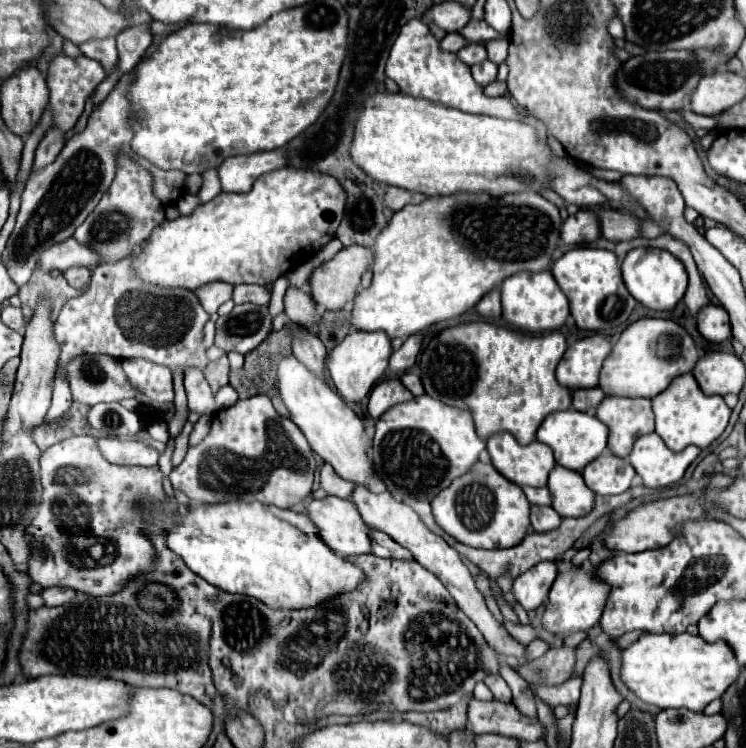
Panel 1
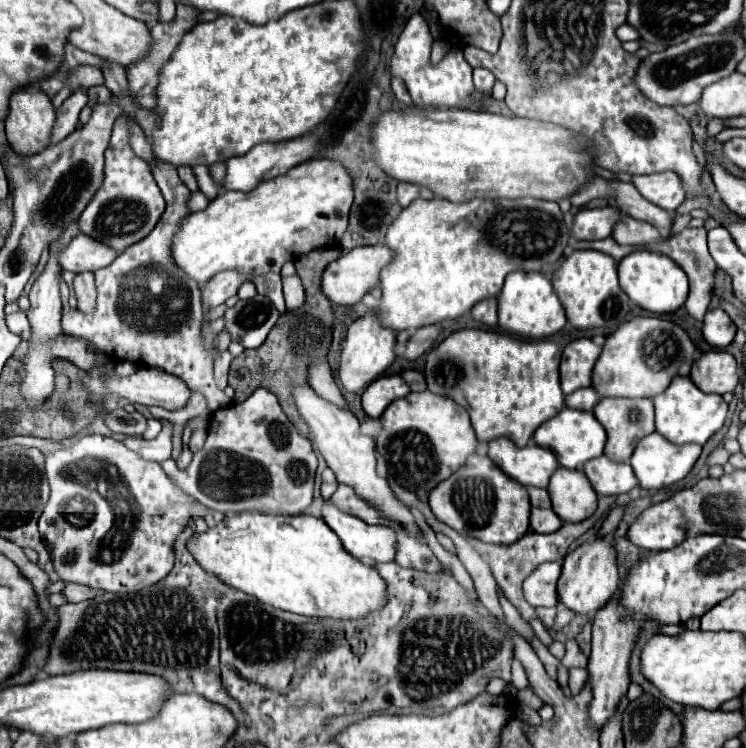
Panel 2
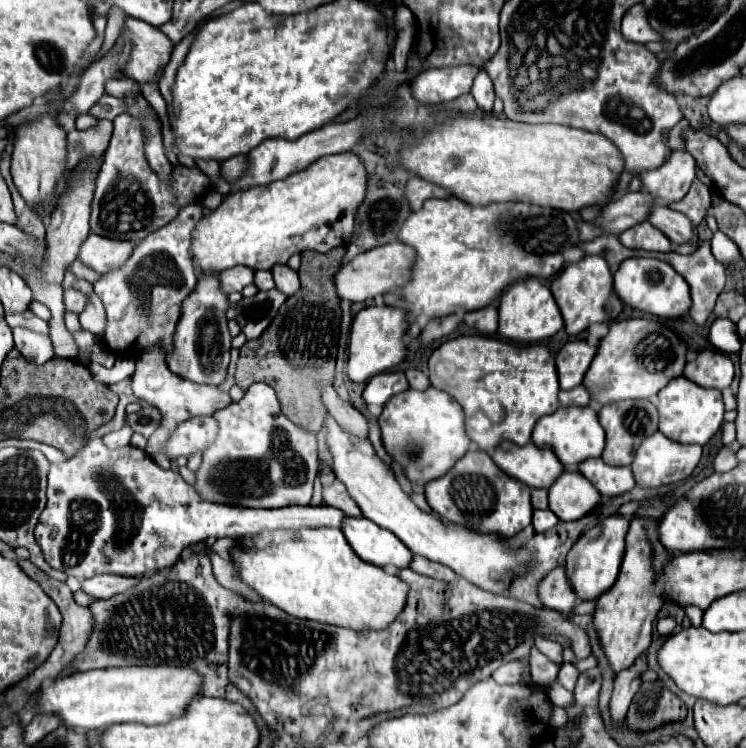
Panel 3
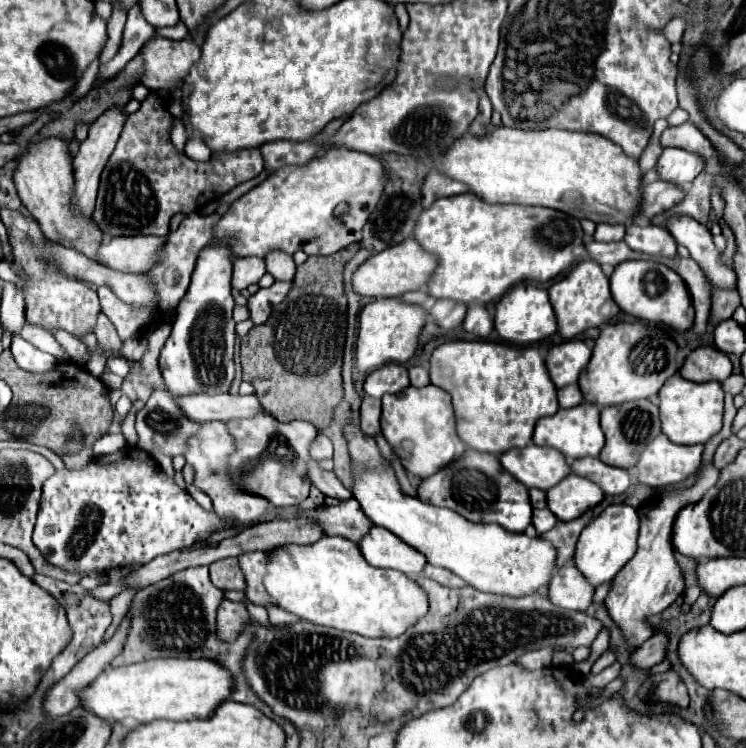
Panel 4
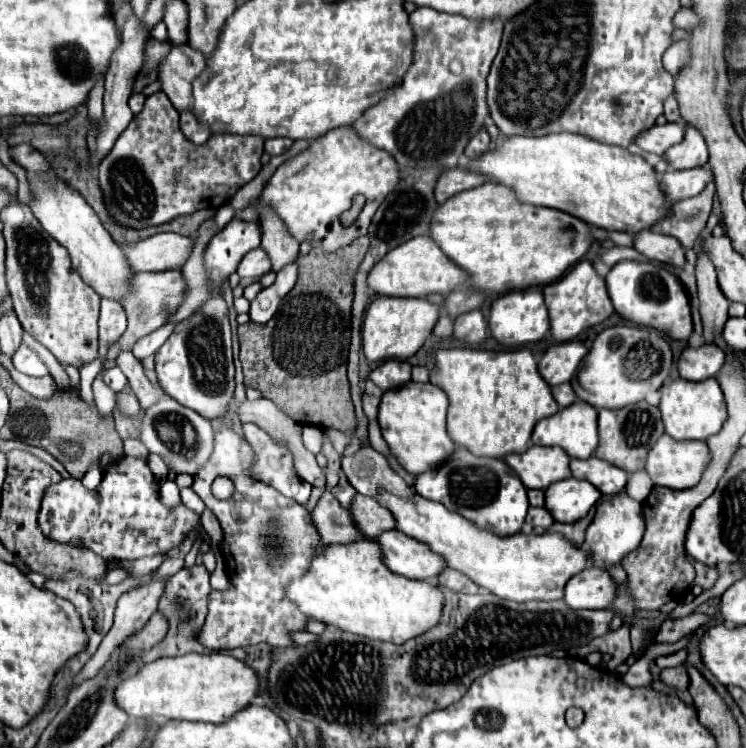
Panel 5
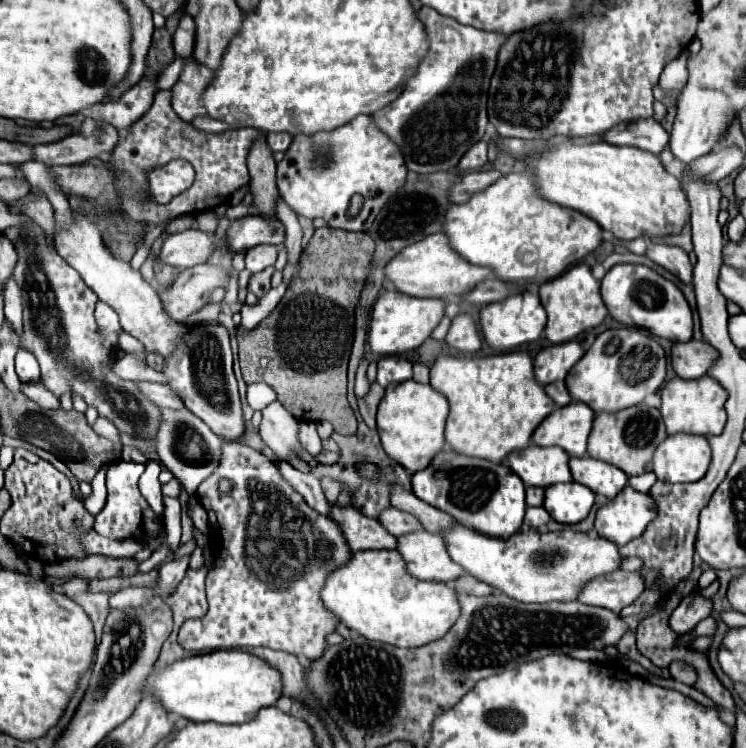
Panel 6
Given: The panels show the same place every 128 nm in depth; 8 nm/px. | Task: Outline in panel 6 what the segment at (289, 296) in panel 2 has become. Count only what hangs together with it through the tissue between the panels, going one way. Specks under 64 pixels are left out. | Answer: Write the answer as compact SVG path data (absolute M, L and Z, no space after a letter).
M262 132L248 150L248 172L250 172L250 192L254 194L254 206L264 214L274 218L274 202L278 198L276 188L276 162L272 150L266 144L266 134Z

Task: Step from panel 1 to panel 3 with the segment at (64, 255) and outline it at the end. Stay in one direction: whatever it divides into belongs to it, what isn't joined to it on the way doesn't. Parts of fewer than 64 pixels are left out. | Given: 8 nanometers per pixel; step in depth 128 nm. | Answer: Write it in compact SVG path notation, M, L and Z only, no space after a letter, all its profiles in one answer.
M90 234L82 244L78 258L80 262L88 264L96 272L106 274L122 268L122 264L130 258L134 248L136 248L136 242L130 242L130 240L108 240L104 236Z

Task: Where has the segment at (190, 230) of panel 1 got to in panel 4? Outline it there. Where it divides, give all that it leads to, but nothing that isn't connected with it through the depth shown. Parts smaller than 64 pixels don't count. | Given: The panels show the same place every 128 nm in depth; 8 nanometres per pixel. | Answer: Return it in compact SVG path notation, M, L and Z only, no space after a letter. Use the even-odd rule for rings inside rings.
M344 146L328 148L324 154L314 156L304 166L284 166L274 170L262 184L252 188L248 194L238 198L232 204L232 210L226 212L220 222L214 228L214 238L232 238L232 252L234 256L260 256L264 258L270 250L284 250L294 254L296 250L302 250L306 254L316 256L328 256L342 248L346 248L352 242L362 240L362 228L368 222L370 214L374 212L382 190L388 182L388 176L384 172L382 162L376 156L354 152ZM340 202L348 202L350 210L348 214L336 218L334 208Z

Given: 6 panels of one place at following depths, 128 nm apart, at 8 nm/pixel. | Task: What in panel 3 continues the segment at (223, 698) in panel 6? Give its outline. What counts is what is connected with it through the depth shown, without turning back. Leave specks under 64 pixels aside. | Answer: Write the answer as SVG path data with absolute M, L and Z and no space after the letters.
M122 666L74 672L62 680L54 680L42 692L36 692L40 712L54 712L64 724L78 730L110 728L122 722L162 724L186 714L190 702L202 696L202 674L192 668L178 666Z

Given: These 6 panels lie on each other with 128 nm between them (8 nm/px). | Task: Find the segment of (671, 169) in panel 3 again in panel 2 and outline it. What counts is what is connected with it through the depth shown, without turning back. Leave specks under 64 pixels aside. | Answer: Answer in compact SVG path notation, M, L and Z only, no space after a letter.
M672 170L662 174L634 176L634 186L646 200L670 212L676 210L676 206L680 206L686 198L684 182Z

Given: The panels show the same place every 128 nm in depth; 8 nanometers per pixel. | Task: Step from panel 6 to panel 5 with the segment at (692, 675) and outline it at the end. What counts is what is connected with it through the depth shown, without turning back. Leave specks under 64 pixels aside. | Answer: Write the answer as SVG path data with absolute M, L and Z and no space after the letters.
M674 666L674 668L664 668L662 670L662 680L666 684L672 684L676 688L688 688L688 672L684 666Z

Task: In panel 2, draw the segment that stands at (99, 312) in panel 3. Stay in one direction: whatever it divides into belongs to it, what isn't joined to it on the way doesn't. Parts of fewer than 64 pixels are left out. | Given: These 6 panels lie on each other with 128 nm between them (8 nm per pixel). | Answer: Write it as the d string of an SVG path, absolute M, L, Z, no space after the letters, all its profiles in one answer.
M82 272L74 278L74 290L78 298L78 310L80 312L94 312L96 308L96 284L92 272Z

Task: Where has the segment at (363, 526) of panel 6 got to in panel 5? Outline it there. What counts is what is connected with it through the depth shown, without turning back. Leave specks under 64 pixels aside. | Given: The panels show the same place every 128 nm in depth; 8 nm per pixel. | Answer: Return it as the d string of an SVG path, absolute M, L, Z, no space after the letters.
M324 490L318 506L312 510L312 520L322 536L322 542L328 544L352 544L364 540L364 532L356 526L350 512L340 506L340 502Z

